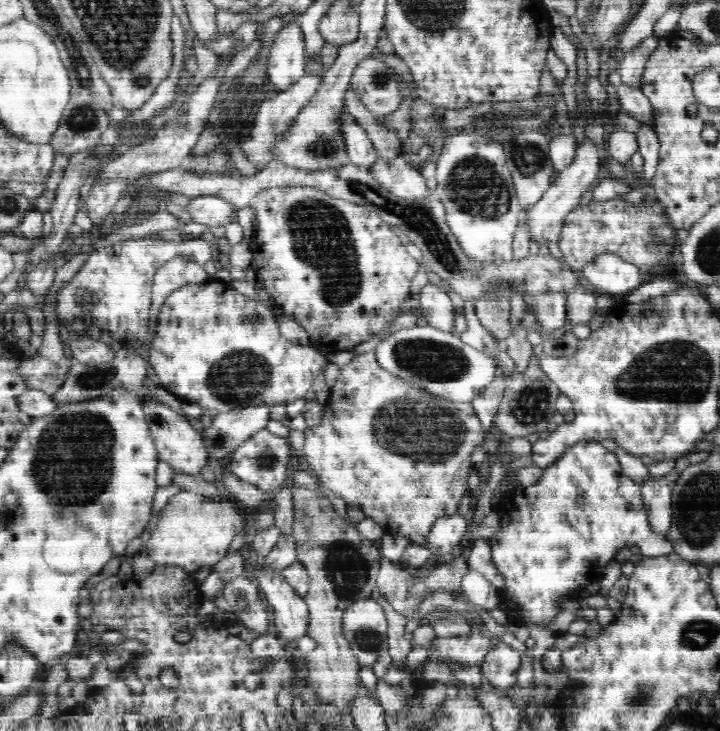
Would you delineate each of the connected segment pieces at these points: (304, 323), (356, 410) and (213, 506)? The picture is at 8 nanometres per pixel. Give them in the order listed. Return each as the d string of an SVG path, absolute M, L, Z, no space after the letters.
M286 187L286 188L266 188L255 195L258 202L254 204L256 211L256 234L251 240L252 265L256 276L264 284L264 288L275 302L274 308L281 308L290 314L292 318L309 334L309 342L318 351L324 354L338 352L338 350L352 350L361 342L370 340L374 334L386 329L391 320L396 318L401 311L400 304L408 298L410 293L410 282L416 282L416 274L420 270L420 258L412 258L406 246L390 229L390 224L386 224L375 212L367 210L365 207L355 203L350 203L341 199L330 197L326 192L312 187Z
M370 351L354 357L341 369L336 383L331 388L331 395L323 408L325 409L325 413L321 423L312 428L308 427L305 431L305 442L302 452L306 462L314 470L324 488L332 490L336 496L345 500L348 505L359 505L363 513L368 518L372 518L376 524L380 524L386 534L397 537L409 537L412 534L426 536L431 532L432 525L439 518L458 512L462 496L468 494L466 481L468 480L468 476L470 476L470 470L473 469L470 455L472 454L472 450L474 450L474 446L482 444L485 440L484 436L482 436L482 432L484 432L484 428L482 428L483 423L480 422L471 403L453 402L452 400L442 399L439 396L431 394L430 391L422 389L420 385L412 385L412 383L407 382L407 379L400 378L399 375L384 370L379 365L378 359L375 358L375 353Z
M181 490L164 504L156 528L142 550L156 565L182 568L186 573L196 574L201 568L220 562L227 555L232 538L246 529L243 507L233 500L210 499Z

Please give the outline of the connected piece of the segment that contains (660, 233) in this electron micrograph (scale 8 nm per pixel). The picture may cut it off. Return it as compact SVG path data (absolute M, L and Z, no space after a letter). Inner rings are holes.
M618 195L606 202L592 201L588 206L578 206L569 212L564 217L557 243L564 261L573 271L582 271L602 252L613 252L636 264L643 272L648 272L648 268L658 266L664 258L670 258L678 241L676 227L656 198L645 198L641 204L634 206Z

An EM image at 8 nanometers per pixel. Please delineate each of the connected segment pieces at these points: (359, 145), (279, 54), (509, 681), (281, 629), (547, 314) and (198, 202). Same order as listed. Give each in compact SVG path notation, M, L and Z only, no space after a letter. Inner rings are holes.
M347 112L343 115L343 132L347 142L347 152L351 163L372 168L376 164L377 151L357 120Z
M296 21L277 32L270 48L268 79L279 92L295 84L306 73L305 36Z
M500 641L486 654L480 668L493 687L506 690L516 687L520 662L520 652Z
M259 567L257 581L268 599L268 606L274 609L276 628L280 637L290 641L290 646L295 649L300 638L308 634L309 609L304 596L294 591L284 580L282 573L264 571Z
M546 292L535 296L537 320L546 331L562 328L567 320L565 292Z
M218 196L187 198L183 207L190 214L191 222L205 224L208 227L225 227L232 219L236 219L236 209Z

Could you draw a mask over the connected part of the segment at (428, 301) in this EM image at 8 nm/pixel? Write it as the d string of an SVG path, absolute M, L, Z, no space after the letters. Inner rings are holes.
M429 282L422 287L419 295L418 313L424 315L427 324L441 331L451 332L454 328L454 304L446 291Z

